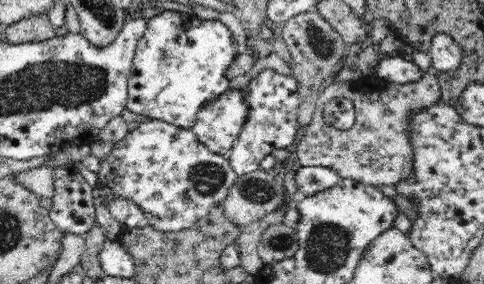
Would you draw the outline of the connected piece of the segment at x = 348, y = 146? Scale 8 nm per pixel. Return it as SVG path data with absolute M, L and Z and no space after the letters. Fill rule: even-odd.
M426 72L419 82L413 84L397 84L381 80L379 77L358 78L351 83L345 81L329 81L323 88L316 102L313 118L307 124L302 138L297 143L293 165L303 167L331 168L341 179L353 179L376 187L380 184L396 185L400 180L412 175L412 148L408 139L406 120L418 108L428 107L441 99L441 91L437 78L433 72ZM333 98L348 98L354 104L355 122L348 130L341 130L329 126L324 122L323 108Z

